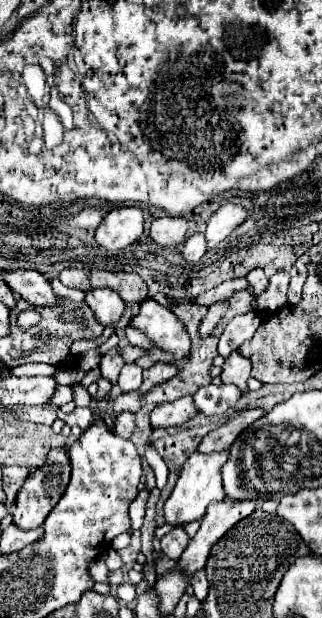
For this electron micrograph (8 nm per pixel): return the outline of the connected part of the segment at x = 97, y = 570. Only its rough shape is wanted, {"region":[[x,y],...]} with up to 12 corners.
{"region":[[102,557],[90,563],[90,575],[98,583],[108,583],[108,567]]}

